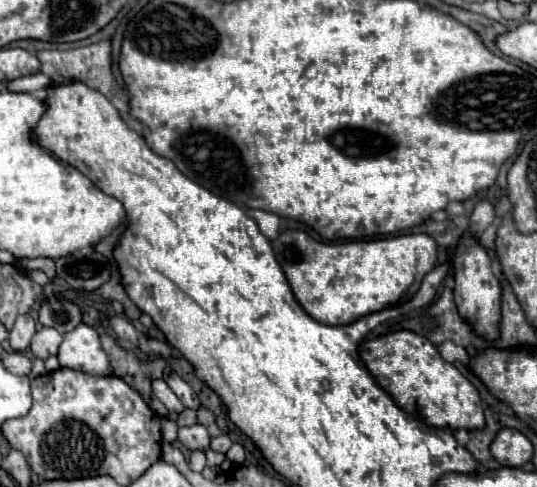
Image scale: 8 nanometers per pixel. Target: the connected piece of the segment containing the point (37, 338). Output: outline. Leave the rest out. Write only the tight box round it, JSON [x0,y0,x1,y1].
[32,327,62,361]

